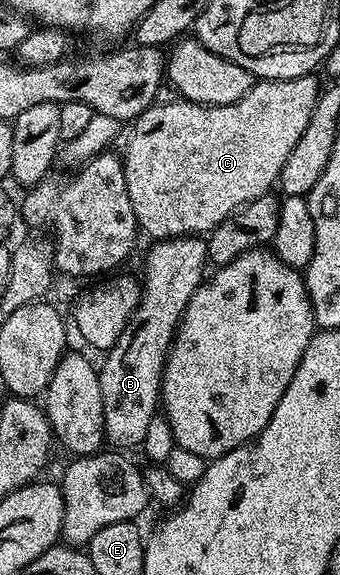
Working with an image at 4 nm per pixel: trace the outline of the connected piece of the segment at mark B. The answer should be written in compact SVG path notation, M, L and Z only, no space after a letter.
M176 236L151 245L146 256L146 277L140 280L139 304L115 344L101 357L102 364L100 360L98 368L106 415L106 440L114 443L111 445L118 450L137 449L144 442L148 424L160 408L166 353L178 331L182 311L202 285L208 268L207 241L202 236Z

